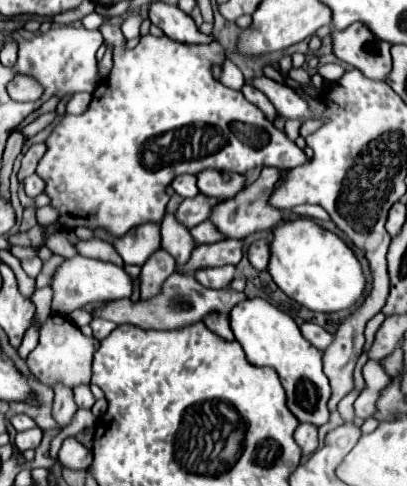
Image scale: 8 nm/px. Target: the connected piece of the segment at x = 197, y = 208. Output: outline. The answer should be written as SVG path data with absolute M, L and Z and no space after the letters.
M199 193L199 195L191 197L191 199L185 199L185 201L179 205L179 209L175 211L175 215L177 215L177 219L179 219L181 223L185 223L185 225L191 229L191 227L207 221L215 205L219 205L219 199L207 197L207 195L203 195L203 193Z

